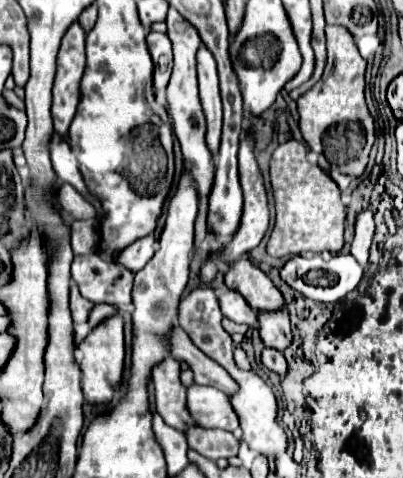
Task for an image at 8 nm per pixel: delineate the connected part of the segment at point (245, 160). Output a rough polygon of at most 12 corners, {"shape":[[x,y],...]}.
{"shape":[[254,142],[240,144],[242,218],[232,240],[210,252],[200,282],[210,284],[220,264],[256,248],[268,228],[268,206]]}

